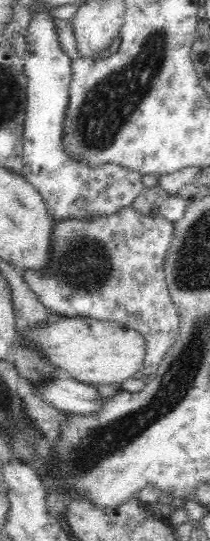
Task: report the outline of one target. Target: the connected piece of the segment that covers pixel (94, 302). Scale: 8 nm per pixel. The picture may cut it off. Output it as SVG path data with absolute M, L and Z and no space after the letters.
M132 207L96 218L54 219L48 244L48 265L42 271L21 272L22 278L38 301L56 315L112 321L140 333L144 339L144 358L140 369L146 379L151 379L179 339L181 331L182 316L170 296L165 277L166 253L172 244L174 231L174 223L161 215L142 215Z

